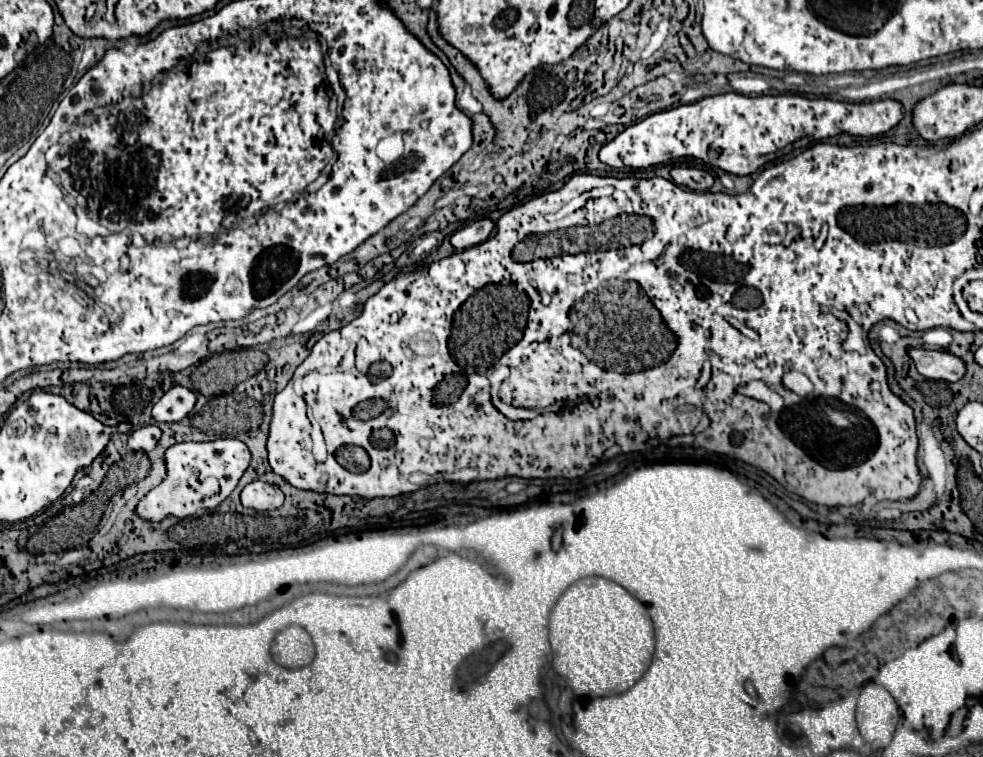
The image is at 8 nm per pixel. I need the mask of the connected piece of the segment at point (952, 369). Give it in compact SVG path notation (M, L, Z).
M907 348L909 358L915 362L917 372L931 380L942 380L945 382L957 382L965 376L966 368L964 362L951 356L949 352L941 350L925 350L925 348Z

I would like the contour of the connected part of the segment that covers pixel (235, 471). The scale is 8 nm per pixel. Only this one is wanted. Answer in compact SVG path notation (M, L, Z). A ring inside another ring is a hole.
M219 438L213 442L179 442L165 450L165 480L153 488L135 508L135 514L147 522L161 522L163 518L187 518L204 509L212 511L237 486L251 462L251 452L245 442L235 438Z

